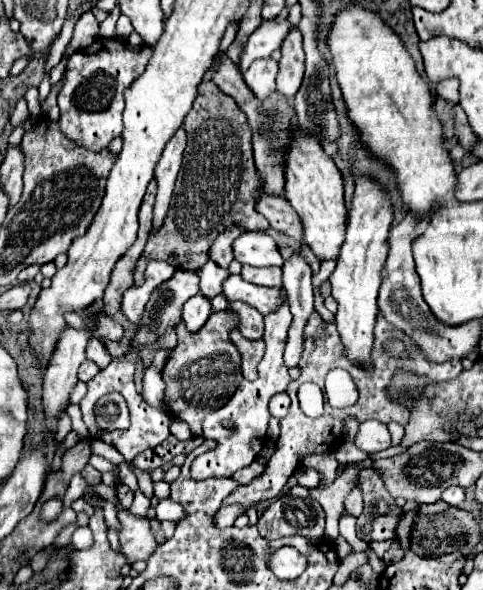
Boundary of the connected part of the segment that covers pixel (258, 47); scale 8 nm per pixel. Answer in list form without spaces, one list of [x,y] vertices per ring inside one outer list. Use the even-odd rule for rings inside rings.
[[[264,22],[258,30],[254,30],[242,48],[240,62],[238,62],[240,72],[244,74],[244,70],[248,70],[248,66],[256,58],[268,58],[276,48],[280,48],[280,42],[288,34],[288,30],[290,30],[288,22],[280,22],[280,24]]]

